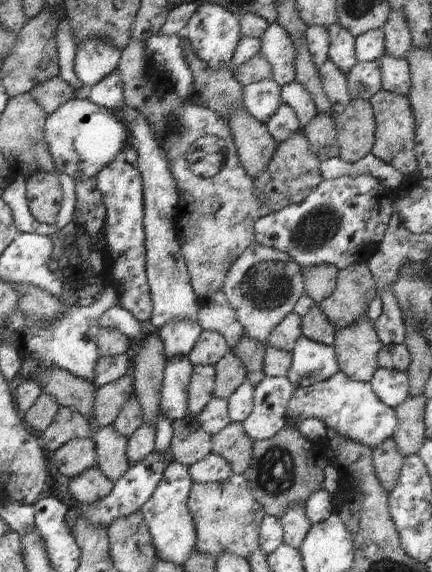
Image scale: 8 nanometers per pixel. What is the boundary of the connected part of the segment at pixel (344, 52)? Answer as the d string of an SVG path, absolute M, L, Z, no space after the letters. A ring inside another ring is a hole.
M339 23L332 24L329 33L329 58L347 77L349 71L356 65L355 37Z

